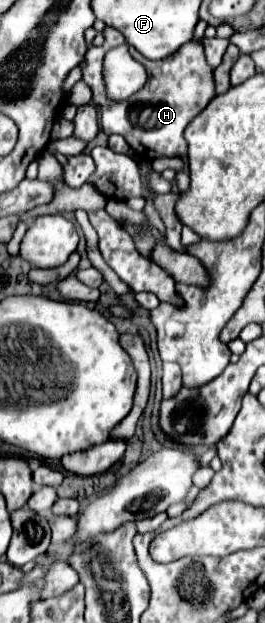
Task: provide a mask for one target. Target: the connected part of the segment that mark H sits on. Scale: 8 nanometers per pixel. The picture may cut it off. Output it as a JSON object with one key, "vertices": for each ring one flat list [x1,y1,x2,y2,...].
{"vertices":[[105,28,103,36,105,36,103,46,91,46,85,54,85,66,83,66,83,80,89,84,93,92,93,102,101,110,103,132,107,136,121,134,127,140,127,144,145,160,155,160,159,156,179,156,179,158,187,156,184,130,215,96,213,70,205,62,203,44,201,42,183,44,173,56,163,60,149,60,143,54,139,54,133,46,129,46,131,56,147,68,149,80,145,88,135,96,131,96,127,102,109,102,105,96,105,86,101,76,103,56,113,46,125,44,125,38,119,30,113,28]]}

